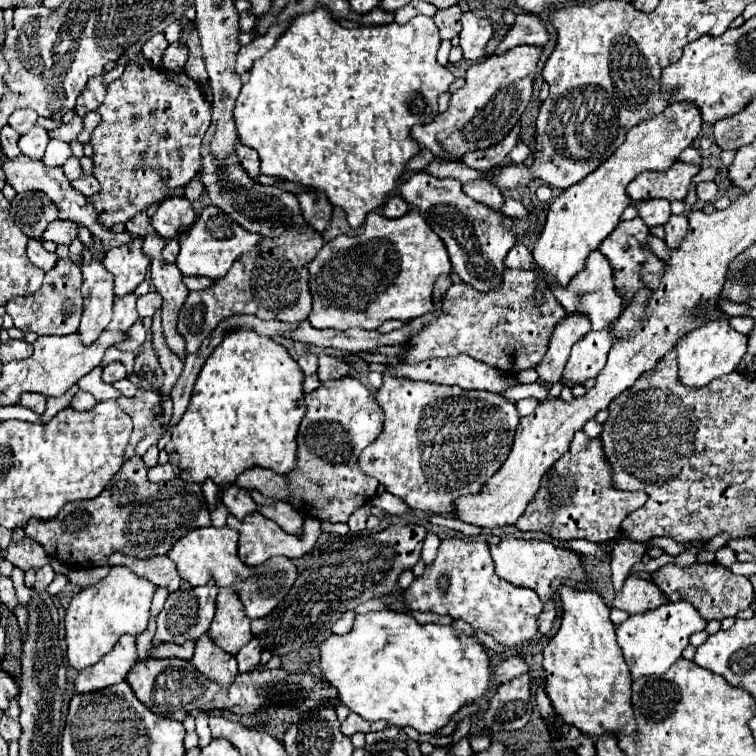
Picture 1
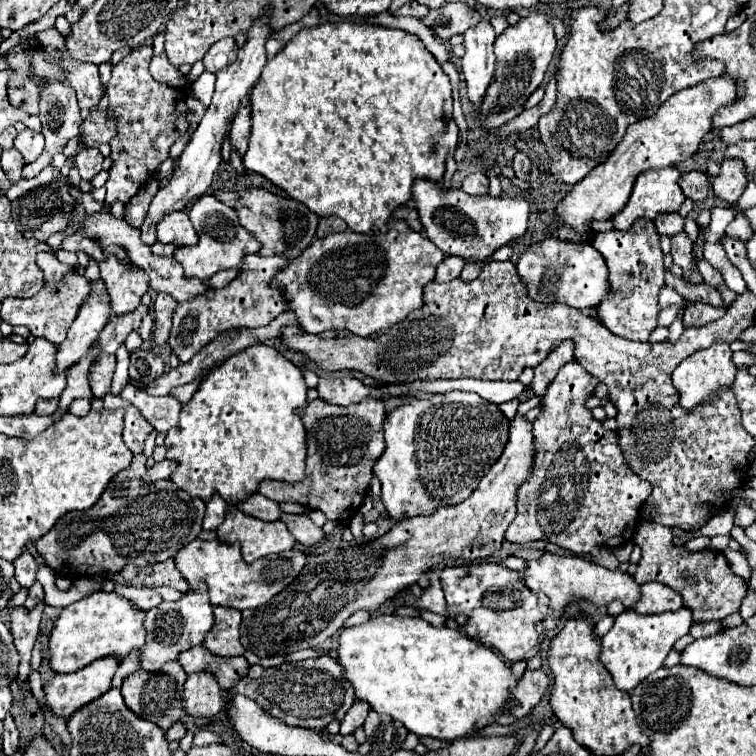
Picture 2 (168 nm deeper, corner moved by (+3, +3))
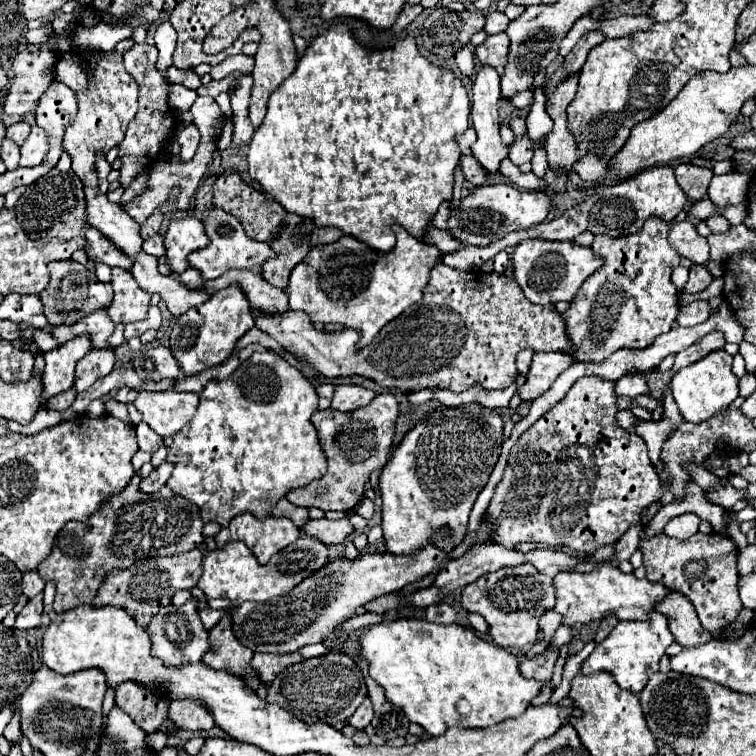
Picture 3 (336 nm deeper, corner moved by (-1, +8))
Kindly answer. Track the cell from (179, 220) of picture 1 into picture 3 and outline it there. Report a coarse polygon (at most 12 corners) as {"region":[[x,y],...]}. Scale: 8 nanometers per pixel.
{"region":[[194,216],[174,218],[164,236],[166,258],[176,274],[186,256],[208,236]]}

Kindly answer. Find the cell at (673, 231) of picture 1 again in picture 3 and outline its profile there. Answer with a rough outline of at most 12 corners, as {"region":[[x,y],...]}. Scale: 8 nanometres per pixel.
{"region":[[692,264],[690,278],[682,290],[696,294],[710,282],[712,274]]}

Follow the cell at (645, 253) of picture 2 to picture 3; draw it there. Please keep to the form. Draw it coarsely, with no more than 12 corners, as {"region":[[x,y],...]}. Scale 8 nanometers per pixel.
{"region":[[662,218],[592,250],[564,312],[568,352],[646,348],[678,316]]}

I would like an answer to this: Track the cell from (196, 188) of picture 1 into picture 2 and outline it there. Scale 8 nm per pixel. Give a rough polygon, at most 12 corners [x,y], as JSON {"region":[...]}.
{"region":[[268,19],[248,31],[236,63],[216,73],[216,93],[174,177],[156,193],[142,241],[204,195],[240,101],[266,63]]}

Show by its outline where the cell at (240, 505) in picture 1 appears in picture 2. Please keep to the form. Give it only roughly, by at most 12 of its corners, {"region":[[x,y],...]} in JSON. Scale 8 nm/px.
{"region":[[260,493],[238,503],[246,515],[280,521],[280,505]]}

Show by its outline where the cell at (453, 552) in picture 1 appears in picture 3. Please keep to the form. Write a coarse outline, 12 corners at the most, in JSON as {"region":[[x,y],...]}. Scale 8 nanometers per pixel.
{"region":[[482,576],[460,606],[504,650],[526,650],[554,608],[552,578]]}

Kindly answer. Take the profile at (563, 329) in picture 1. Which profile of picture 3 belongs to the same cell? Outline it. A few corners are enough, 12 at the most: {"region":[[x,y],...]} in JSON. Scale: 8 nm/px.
{"region":[[536,352],[522,400],[542,396],[574,364],[566,352]]}

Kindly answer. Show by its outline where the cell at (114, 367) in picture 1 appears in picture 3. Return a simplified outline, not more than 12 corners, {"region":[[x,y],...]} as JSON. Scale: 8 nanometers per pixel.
{"region":[[90,350],[76,366],[74,388],[88,390],[114,370],[114,350]]}

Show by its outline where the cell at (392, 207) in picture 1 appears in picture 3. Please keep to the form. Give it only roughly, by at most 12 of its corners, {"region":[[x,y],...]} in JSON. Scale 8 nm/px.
{"region":[[428,226],[424,240],[440,252],[452,252],[464,244],[456,242],[446,230]]}

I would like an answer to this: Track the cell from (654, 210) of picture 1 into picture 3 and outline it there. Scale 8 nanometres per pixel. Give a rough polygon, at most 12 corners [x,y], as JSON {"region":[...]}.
{"region":[[690,220],[668,222],[668,240],[680,256],[708,264],[706,238]]}

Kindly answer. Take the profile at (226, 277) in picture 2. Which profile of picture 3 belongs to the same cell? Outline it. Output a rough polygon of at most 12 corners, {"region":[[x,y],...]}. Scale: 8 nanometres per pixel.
{"region":[[394,224],[386,254],[354,236],[312,246],[290,308],[362,330],[422,300],[436,246]]}

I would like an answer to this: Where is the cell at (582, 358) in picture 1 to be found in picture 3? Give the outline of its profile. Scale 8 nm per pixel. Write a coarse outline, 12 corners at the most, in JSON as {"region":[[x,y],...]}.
{"region":[[582,376],[518,438],[498,544],[592,554],[666,490]]}

